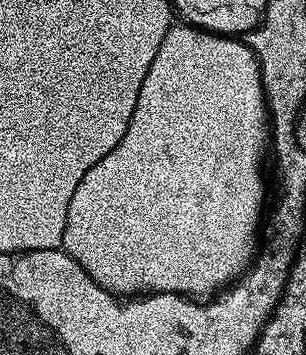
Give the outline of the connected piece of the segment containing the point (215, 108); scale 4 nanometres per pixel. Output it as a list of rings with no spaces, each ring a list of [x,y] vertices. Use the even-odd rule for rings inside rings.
[[[173,25],[166,33],[158,53],[154,53],[154,65],[150,65],[146,81],[142,81],[138,105],[134,105],[134,117],[130,117],[130,129],[126,129],[126,137],[122,137],[122,141],[118,141],[118,145],[114,145],[114,149],[110,149],[110,153],[98,161],[98,165],[86,169],[86,177],[78,181],[78,189],[74,189],[74,197],[70,197],[62,249],[86,269],[96,284],[117,297],[136,297],[141,293],[157,291],[189,297],[215,296],[241,278],[258,254],[258,232],[262,227],[260,202],[264,199],[264,191],[260,188],[260,154],[267,147],[269,150],[270,112],[264,97],[264,85],[260,81],[260,63],[251,47],[236,37],[202,31],[191,25]]]

